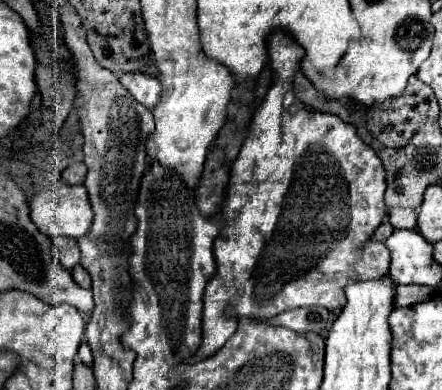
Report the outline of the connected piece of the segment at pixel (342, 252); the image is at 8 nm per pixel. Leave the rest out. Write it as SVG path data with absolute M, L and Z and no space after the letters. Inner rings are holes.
M273 33L267 39L267 49L269 49L269 65L275 71L275 83L269 89L269 93L265 95L263 103L255 109L255 115L253 115L251 125L249 125L249 135L247 135L247 139L245 139L245 143L243 143L243 147L239 151L237 161L233 163L233 169L231 169L231 181L229 181L227 197L225 197L223 207L221 207L221 217L225 221L223 221L223 227L221 227L221 235L215 239L215 245L213 245L217 271L209 279L209 283L205 287L205 295L203 295L203 341L201 341L201 347L197 351L197 359L207 359L207 357L215 355L227 343L227 339L237 331L237 319L239 317L267 321L267 319L271 319L271 317L275 317L275 315L279 315L283 311L289 311L289 309L295 309L295 307L309 307L309 305L321 305L321 307L327 307L327 309L339 309L339 307L343 307L347 303L347 297L345 297L345 287L347 285L351 285L355 281L375 281L375 279L381 279L381 277L385 277L389 273L391 253L389 253L387 245L385 243L377 243L377 249L373 249L375 243L371 241L371 235L375 233L375 229L387 217L387 205L383 201L387 183L385 183L385 169L381 165L381 159L377 159L377 153L373 153L371 147L365 147L365 143L357 137L353 125L341 121L337 115L329 115L329 113L307 109L293 95L291 81L293 81L293 75L295 75L295 71L299 67L303 51L289 35ZM229 307L231 307L231 317L227 319L225 311Z

